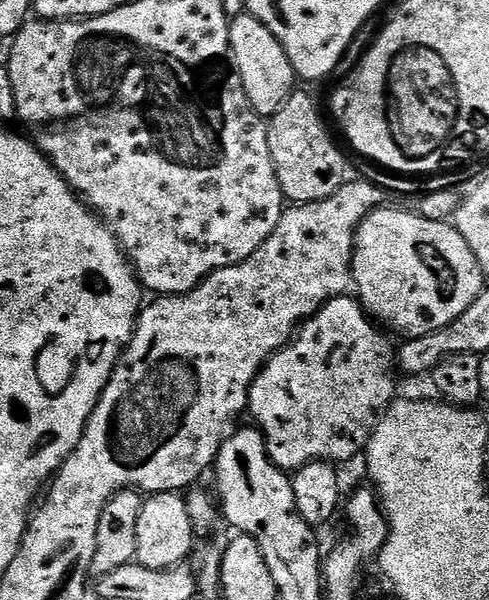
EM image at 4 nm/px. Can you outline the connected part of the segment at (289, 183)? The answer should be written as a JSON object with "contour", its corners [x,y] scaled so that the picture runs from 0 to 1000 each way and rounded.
{"contour":[[[618,150],[597,153],[593,163],[566,182],[562,192],[546,200],[546,228],[558,283],[566,290],[566,303],[579,318],[581,335],[597,342],[656,337],[691,320],[699,307],[712,305],[710,267],[701,262],[699,250],[685,242],[683,230],[669,222],[669,213],[661,208],[661,193],[632,155]]]}

